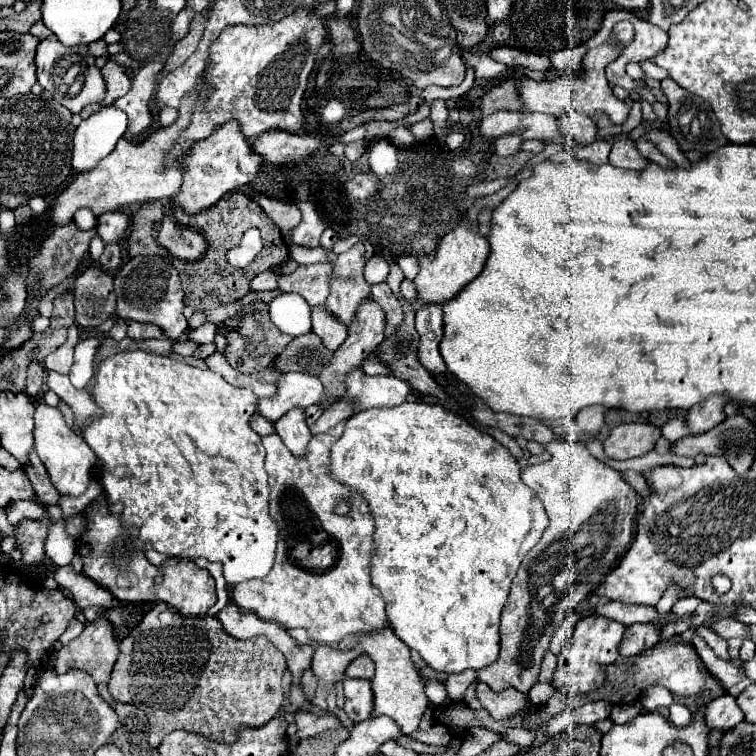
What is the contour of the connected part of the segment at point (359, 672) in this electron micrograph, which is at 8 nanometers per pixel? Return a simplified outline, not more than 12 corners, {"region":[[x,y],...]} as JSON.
{"region":[[359,655],[349,667],[347,677],[373,679],[375,663],[369,655]]}

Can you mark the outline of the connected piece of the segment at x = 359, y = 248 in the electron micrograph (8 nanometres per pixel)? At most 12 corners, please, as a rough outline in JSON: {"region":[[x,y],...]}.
{"region":[[365,245],[339,253],[327,311],[351,323],[369,297]]}

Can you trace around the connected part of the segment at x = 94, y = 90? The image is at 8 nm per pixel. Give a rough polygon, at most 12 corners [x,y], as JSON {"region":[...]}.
{"region":[[87,45],[37,47],[37,81],[71,113],[105,97]]}

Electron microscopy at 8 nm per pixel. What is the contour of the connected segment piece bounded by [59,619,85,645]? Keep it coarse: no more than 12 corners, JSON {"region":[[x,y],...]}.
{"region":[[73,619],[65,633],[59,637],[63,645],[77,639],[83,631],[83,623]]}

